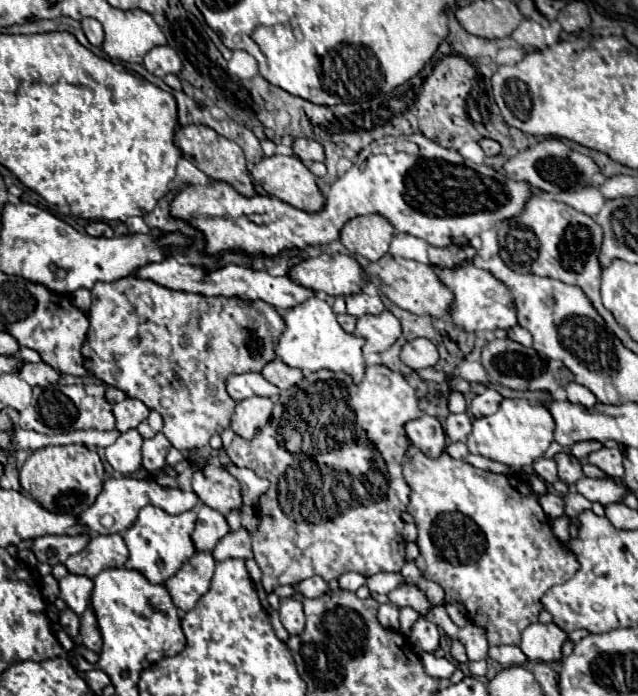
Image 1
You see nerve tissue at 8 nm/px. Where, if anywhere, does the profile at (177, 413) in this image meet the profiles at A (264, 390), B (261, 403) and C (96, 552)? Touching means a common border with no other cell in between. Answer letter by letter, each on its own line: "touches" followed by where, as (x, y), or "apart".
A: touches (236, 374)
B: touches (232, 414)
C: apart

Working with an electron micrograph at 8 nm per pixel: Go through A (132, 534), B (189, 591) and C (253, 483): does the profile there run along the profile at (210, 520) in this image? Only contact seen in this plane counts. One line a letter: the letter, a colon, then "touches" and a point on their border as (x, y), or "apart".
A: touches (193, 530)
B: touches (204, 551)
C: apart

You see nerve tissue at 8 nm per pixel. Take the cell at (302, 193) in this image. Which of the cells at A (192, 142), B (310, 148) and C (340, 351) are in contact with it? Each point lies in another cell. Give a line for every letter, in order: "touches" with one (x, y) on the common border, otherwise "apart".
A: touches (250, 174)
B: touches (300, 158)
C: apart

